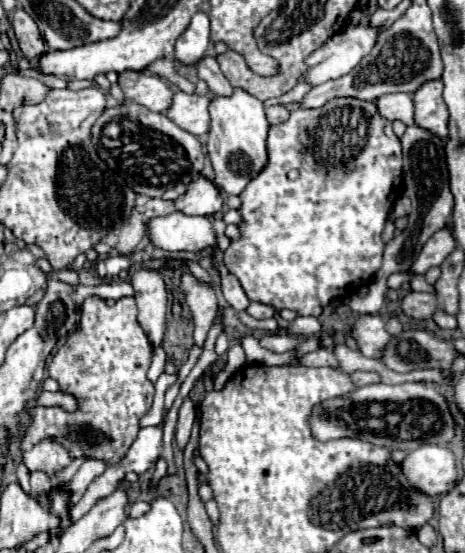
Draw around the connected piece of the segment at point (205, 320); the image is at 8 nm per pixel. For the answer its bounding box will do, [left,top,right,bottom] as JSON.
[182,275,218,345]

